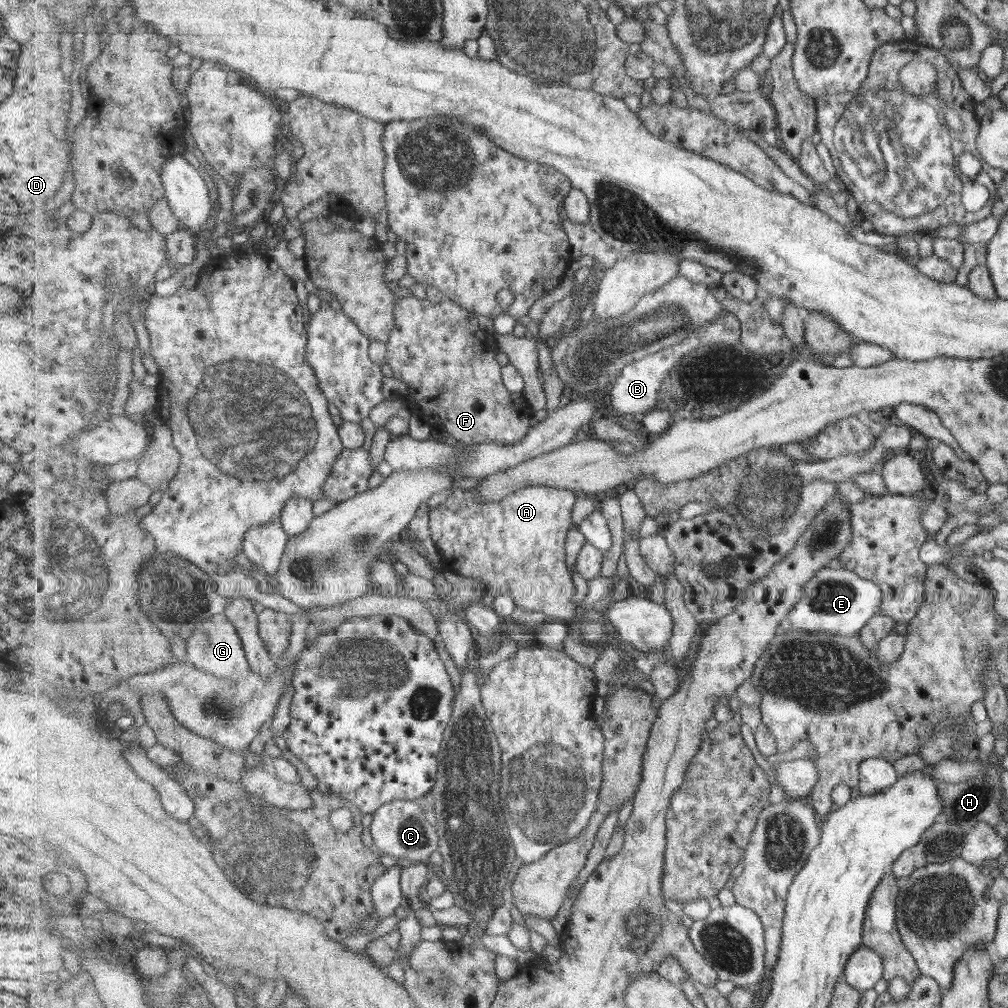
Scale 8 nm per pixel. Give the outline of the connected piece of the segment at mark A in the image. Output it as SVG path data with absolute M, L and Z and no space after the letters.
M535 486L509 494L503 500L481 502L476 487L466 490L453 488L444 501L429 512L431 538L441 556L441 571L457 571L466 577L475 577L487 583L492 596L507 594L517 606L525 606L527 612L537 611L549 620L573 623L579 615L579 607L571 601L575 584L565 562L565 540L573 525L573 506L580 496L575 490Z

